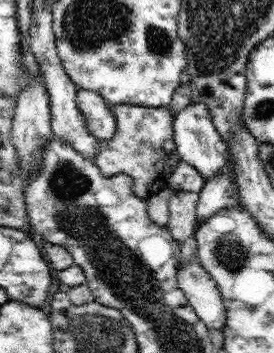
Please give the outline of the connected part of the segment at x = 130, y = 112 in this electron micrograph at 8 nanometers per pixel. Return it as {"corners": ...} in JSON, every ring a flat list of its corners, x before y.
{"corners":[[131,104,111,106,117,119,117,131,110,140,101,141,94,157,100,172,108,179,125,174,132,178,135,195,147,199,169,186,173,170,181,161,174,142,175,117,168,107,145,107]]}

